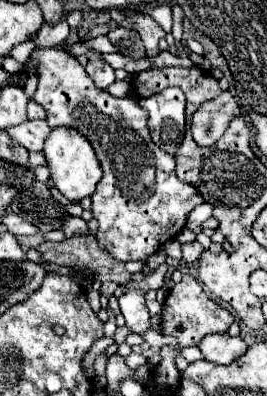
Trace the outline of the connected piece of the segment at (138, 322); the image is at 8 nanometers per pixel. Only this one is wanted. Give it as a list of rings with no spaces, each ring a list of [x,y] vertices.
[[[128,289],[128,293],[122,295],[118,301],[120,301],[120,313],[126,319],[126,327],[132,333],[142,335],[144,331],[150,329],[150,315],[148,315],[144,291]]]

